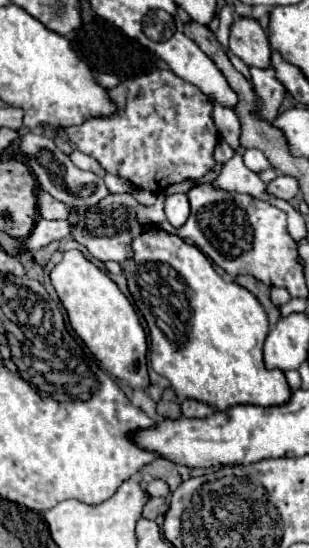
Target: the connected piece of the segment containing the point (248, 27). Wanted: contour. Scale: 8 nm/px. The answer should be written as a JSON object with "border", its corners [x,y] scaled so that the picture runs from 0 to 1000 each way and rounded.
{"border":[[[770,31],[744,46],[744,93],[803,122],[874,122],[874,78],[841,42],[816,31]]]}

